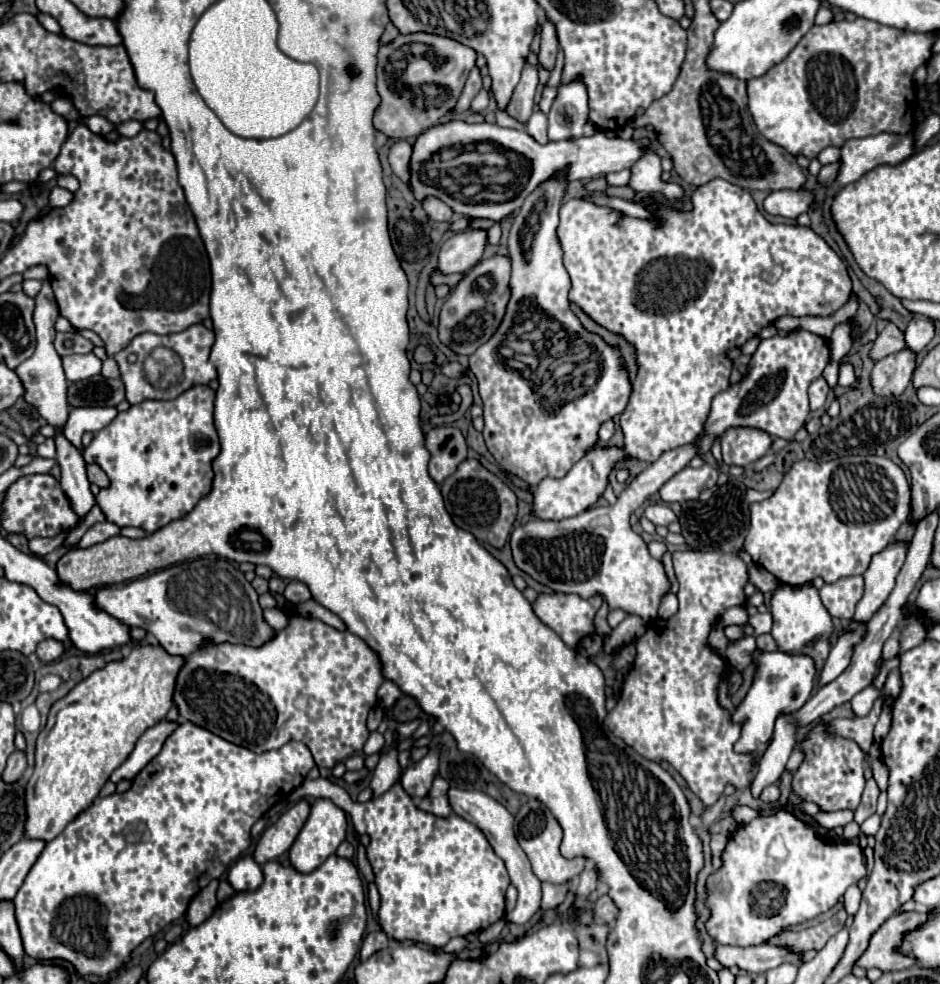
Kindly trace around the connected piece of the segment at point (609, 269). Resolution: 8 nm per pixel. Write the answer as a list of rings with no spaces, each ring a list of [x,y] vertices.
[[[712,179],[704,185],[700,185],[694,193],[692,193],[692,209],[690,211],[678,211],[672,205],[666,203],[658,203],[652,197],[642,199],[646,211],[652,213],[652,219],[636,219],[630,217],[626,213],[618,213],[612,207],[600,207],[594,205],[592,201],[584,201],[584,199],[570,199],[568,203],[562,205],[560,209],[560,225],[558,225],[558,241],[562,245],[564,251],[564,267],[570,275],[572,287],[570,287],[570,303],[578,305],[594,323],[598,323],[600,327],[622,335],[636,351],[636,365],[638,365],[638,373],[634,377],[634,385],[632,385],[632,393],[630,393],[630,401],[624,409],[624,413],[620,415],[620,427],[624,433],[624,445],[622,447],[602,447],[602,445],[594,445],[570,471],[566,477],[562,479],[552,479],[546,477],[536,489],[534,489],[534,515],[538,519],[566,519],[566,517],[574,517],[584,513],[586,509],[590,509],[598,497],[604,493],[606,485],[608,485],[608,477],[610,471],[614,469],[616,463],[628,461],[628,459],[638,459],[638,461],[656,461],[664,451],[676,449],[680,445],[692,443],[700,433],[702,433],[702,425],[708,417],[710,411],[710,401],[716,393],[722,393],[724,389],[728,389],[730,385],[730,373],[732,373],[732,359],[726,355],[732,347],[740,347],[744,345],[748,339],[756,337],[766,325],[772,325],[776,319],[780,317],[806,317],[806,315],[816,315],[816,317],[830,317],[834,315],[842,305],[848,303],[850,295],[852,295],[852,281],[850,275],[846,271],[844,261],[838,257],[836,251],[832,251],[828,247],[828,243],[818,237],[810,227],[798,227],[798,225],[772,225],[764,219],[764,215],[756,209],[756,203],[752,199],[752,195],[744,189],[740,189],[738,185],[732,185],[730,181],[724,179]]]

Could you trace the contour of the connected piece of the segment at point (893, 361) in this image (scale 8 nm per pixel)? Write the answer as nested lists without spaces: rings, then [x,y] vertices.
[[[902,349],[876,361],[870,375],[874,391],[880,395],[902,393],[912,379],[914,367],[916,367],[916,353],[910,349]]]

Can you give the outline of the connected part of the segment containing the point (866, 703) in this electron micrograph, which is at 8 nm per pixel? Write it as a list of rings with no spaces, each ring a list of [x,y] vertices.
[[[866,687],[864,691],[860,691],[856,697],[852,697],[850,705],[852,705],[852,711],[854,711],[854,717],[866,717],[872,709],[872,703],[874,699],[880,695],[878,689],[874,687]]]

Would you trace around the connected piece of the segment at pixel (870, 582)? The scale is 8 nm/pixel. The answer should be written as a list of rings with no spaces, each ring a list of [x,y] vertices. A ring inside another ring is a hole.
[[[892,541],[888,547],[884,547],[880,553],[876,553],[870,561],[870,567],[864,571],[864,583],[866,591],[860,599],[854,619],[856,621],[868,621],[880,605],[888,599],[888,593],[892,593],[892,585],[896,583],[896,575],[900,571],[900,565],[904,563],[908,551],[906,541]]]

